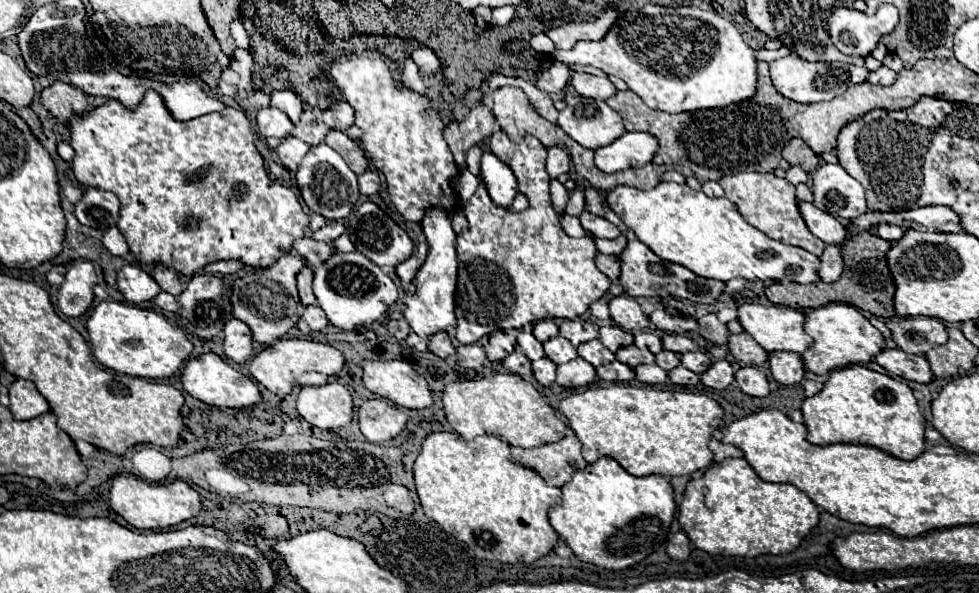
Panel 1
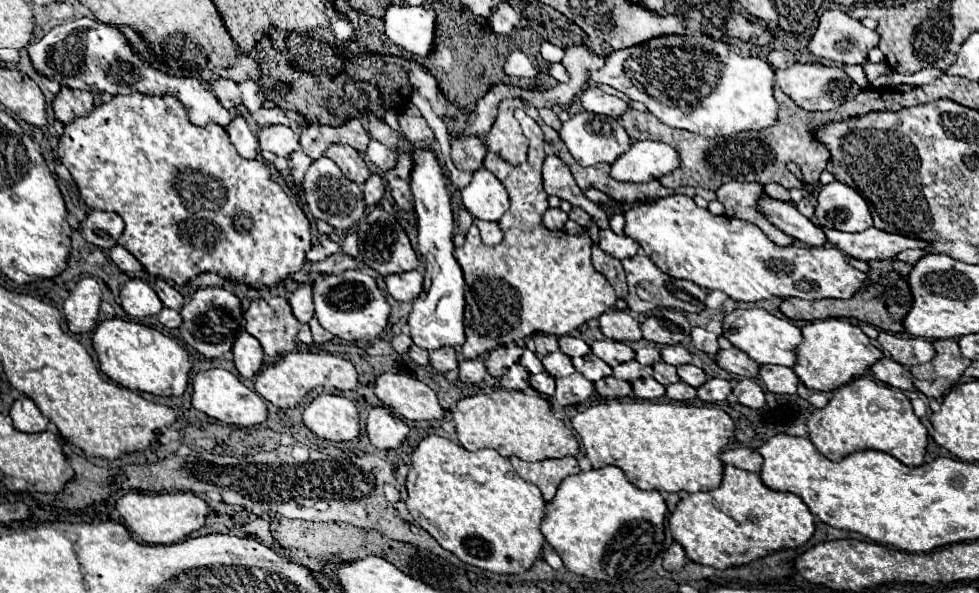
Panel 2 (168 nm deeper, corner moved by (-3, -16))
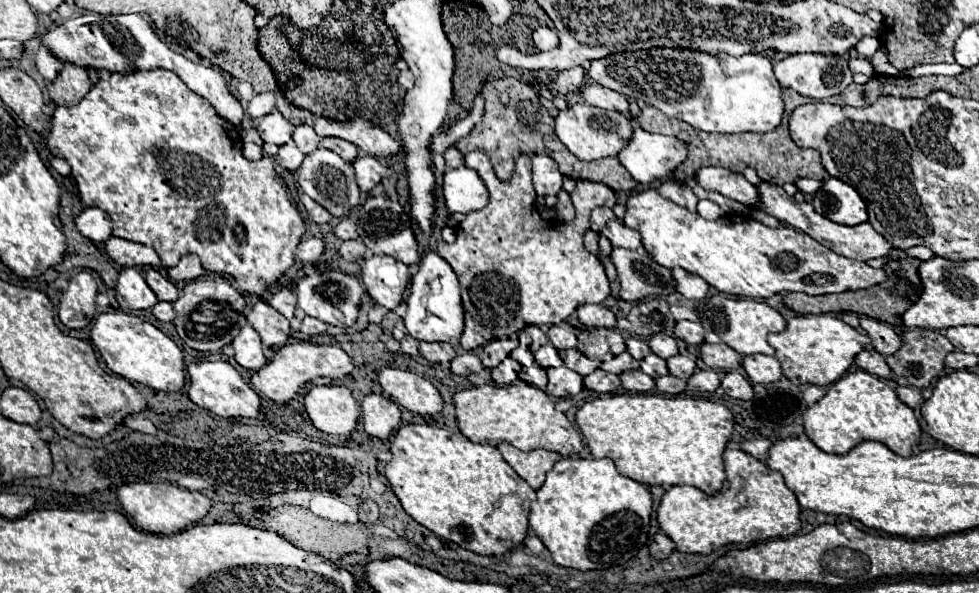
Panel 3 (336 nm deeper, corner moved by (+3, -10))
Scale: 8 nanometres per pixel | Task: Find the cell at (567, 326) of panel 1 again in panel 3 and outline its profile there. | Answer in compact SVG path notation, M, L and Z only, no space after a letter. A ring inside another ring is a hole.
M550 326L550 330L548 330L548 338L550 338L550 342L552 342L552 346L554 346L556 350L576 348L576 342L578 342L574 332L568 332L568 330L560 328L560 326Z

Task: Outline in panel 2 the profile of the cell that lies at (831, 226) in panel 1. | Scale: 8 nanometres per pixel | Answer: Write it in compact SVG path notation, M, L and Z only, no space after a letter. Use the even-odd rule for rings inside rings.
M764 196L760 202L760 212L774 226L778 226L788 236L800 240L802 244L808 244L808 246L824 246L826 244L824 230L818 224L814 224L810 218L800 214L792 202L780 202L780 200Z

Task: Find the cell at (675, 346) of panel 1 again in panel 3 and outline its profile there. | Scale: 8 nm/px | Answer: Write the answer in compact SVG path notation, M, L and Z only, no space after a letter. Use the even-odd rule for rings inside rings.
M654 334L650 340L648 340L648 346L650 350L660 356L660 358L670 358L670 356L676 356L678 354L678 346L676 346L676 340L668 334Z

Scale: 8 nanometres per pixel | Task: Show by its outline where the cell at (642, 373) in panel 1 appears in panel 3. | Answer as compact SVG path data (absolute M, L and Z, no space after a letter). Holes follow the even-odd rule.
M628 370L620 374L620 380L628 392L650 392L654 388L654 380L642 370Z

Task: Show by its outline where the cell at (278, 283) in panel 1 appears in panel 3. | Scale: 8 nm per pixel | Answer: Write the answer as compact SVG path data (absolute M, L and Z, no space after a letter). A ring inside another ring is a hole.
M256 302L254 308L248 312L248 324L260 334L264 346L276 346L276 344L286 344L290 338L290 322L276 312L270 304L266 302Z

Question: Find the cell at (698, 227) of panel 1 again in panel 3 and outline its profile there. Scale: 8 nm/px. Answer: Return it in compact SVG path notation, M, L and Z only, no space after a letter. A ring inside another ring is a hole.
M646 188L634 192L626 202L624 224L638 230L642 234L642 244L646 252L664 268L684 268L690 274L704 278L718 292L734 294L734 296L750 296L750 298L770 298L780 292L804 292L804 294L832 294L846 290L870 288L888 278L888 274L880 268L872 268L866 262L844 258L830 248L822 246L808 234L796 228L768 228L754 218L742 218L736 214L722 216L720 220L704 220L696 212L688 212L678 204L660 196L656 188Z

